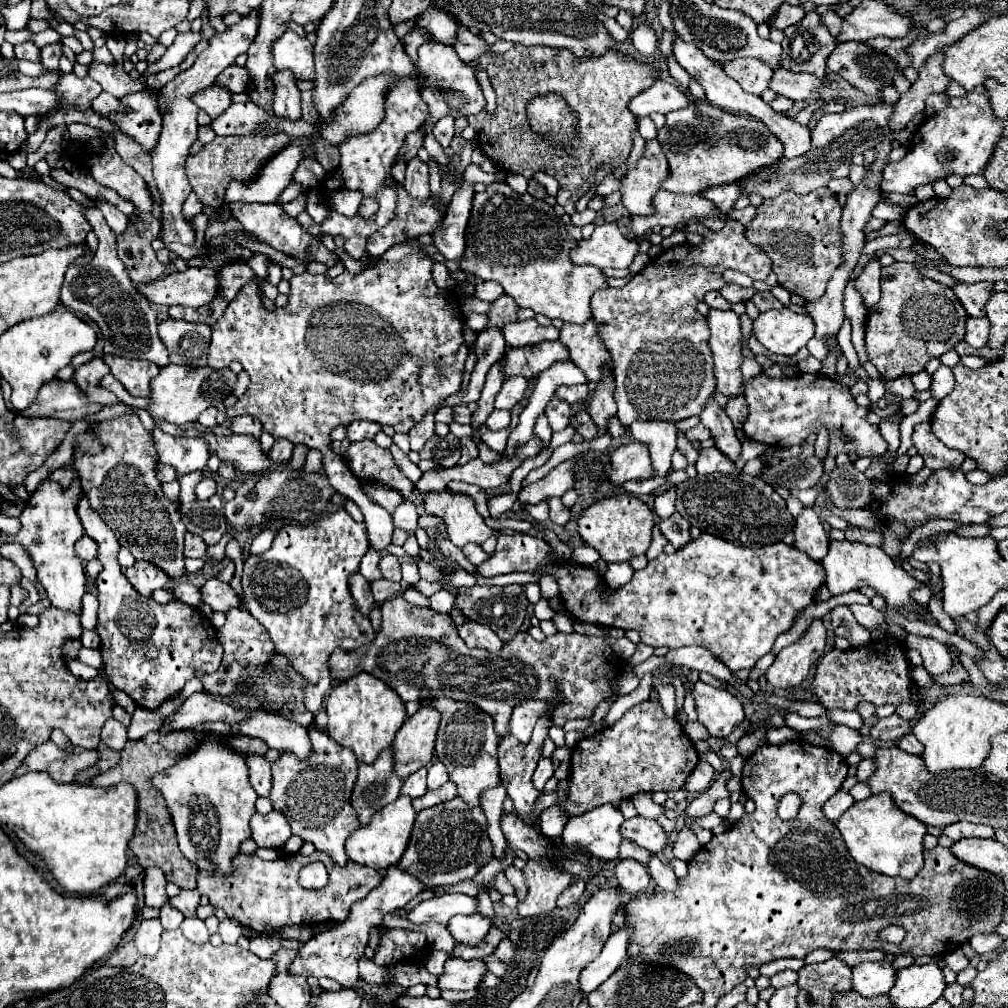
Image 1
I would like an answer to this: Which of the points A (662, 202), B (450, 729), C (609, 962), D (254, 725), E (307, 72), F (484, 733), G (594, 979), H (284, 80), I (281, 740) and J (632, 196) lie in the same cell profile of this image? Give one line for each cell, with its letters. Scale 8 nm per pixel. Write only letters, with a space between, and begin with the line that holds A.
A
B F
C G
D I
E
H
J

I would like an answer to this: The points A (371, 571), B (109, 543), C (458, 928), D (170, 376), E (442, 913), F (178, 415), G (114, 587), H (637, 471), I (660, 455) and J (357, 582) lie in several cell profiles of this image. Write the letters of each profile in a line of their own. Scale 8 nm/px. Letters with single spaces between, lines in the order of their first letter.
A
B G
C
D F
E
H
I
J

